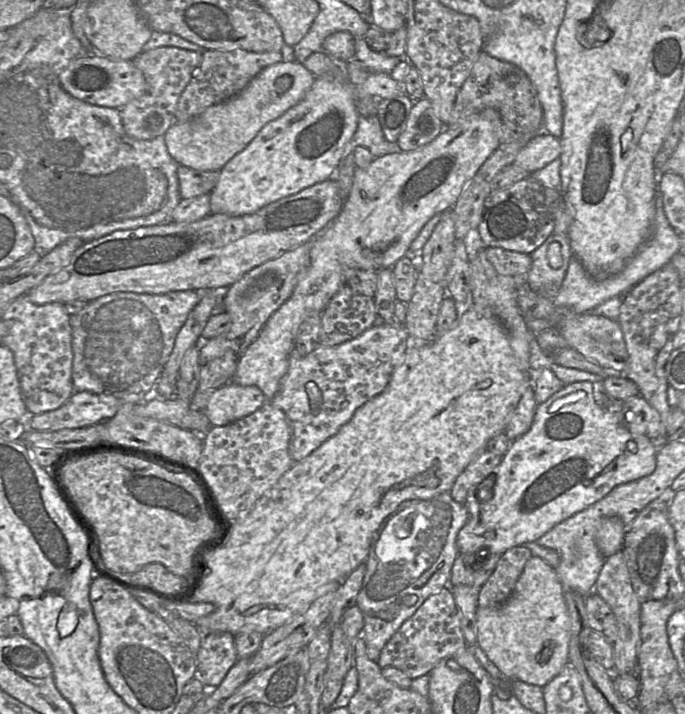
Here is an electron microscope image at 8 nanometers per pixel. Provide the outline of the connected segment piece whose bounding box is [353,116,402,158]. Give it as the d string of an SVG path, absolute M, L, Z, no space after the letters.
M376 116L359 117L357 130L353 137L353 145L367 148L374 158L402 152L396 142L389 142L384 138Z

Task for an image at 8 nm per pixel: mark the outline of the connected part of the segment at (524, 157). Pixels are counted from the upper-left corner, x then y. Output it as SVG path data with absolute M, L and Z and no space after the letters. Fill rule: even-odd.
M543 133L532 138L519 151L513 164L532 173L559 158L560 154L560 138L548 133Z

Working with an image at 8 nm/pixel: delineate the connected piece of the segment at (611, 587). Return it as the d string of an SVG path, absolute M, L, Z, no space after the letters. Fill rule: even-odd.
M623 550L606 558L593 591L607 603L617 622L617 635L612 644L613 673L636 673L640 643L640 603L632 587Z

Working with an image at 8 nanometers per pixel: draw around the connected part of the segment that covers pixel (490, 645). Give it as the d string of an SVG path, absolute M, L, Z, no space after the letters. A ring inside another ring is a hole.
M532 556L519 576L514 591L501 605L478 607L476 645L511 681L545 686L568 665L570 618L564 589L556 570Z

